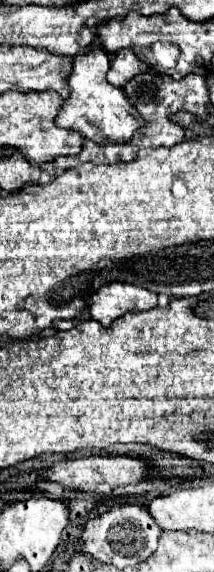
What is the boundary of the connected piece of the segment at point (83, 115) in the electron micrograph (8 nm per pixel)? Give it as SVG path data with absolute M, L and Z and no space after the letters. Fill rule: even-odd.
M88 49L88 53L80 53L72 59L72 71L66 77L70 95L64 99L62 107L56 115L56 125L62 129L78 131L80 135L102 143L102 139L110 139L114 143L128 141L136 129L140 129L142 119L122 93L122 89L110 85L106 81L106 73L110 69L110 59L102 49Z

